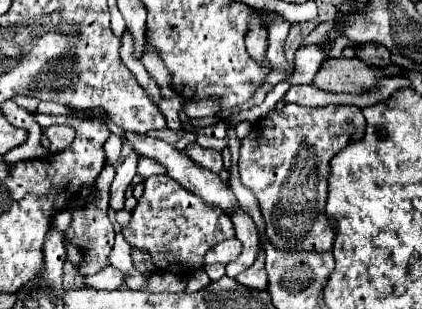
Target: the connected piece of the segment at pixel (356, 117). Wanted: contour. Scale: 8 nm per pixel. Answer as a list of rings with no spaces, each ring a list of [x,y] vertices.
[[[285,104],[283,110],[271,110],[259,118],[249,136],[241,140],[239,176],[241,184],[247,186],[259,200],[261,214],[265,218],[265,234],[271,244],[285,252],[329,252],[333,246],[333,226],[325,216],[325,180],[329,160],[353,138],[361,138],[365,118],[357,106],[323,106],[303,108],[297,104]]]

